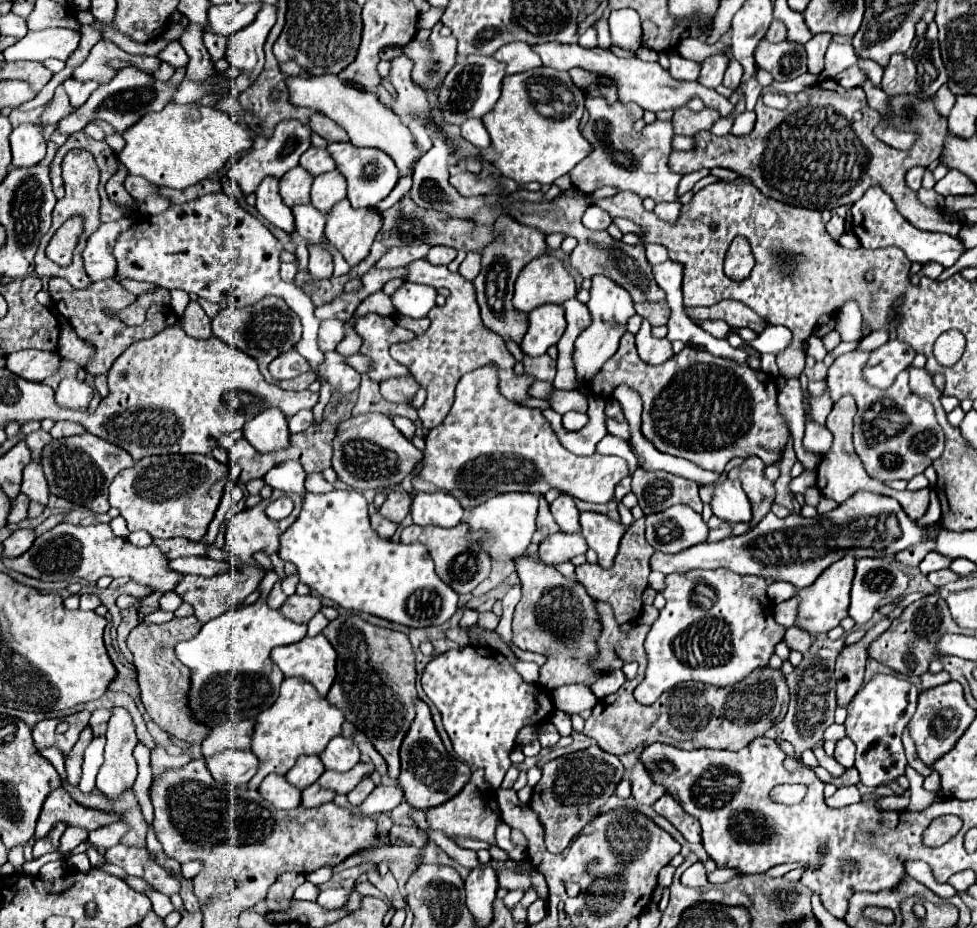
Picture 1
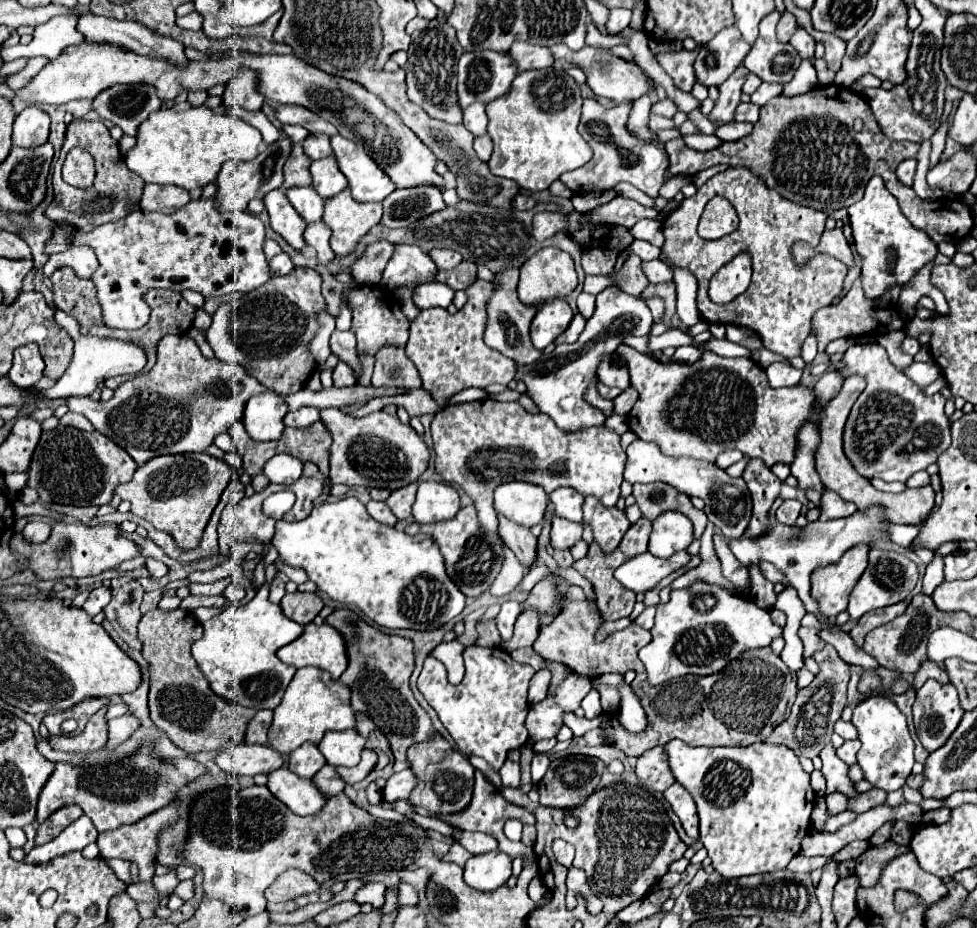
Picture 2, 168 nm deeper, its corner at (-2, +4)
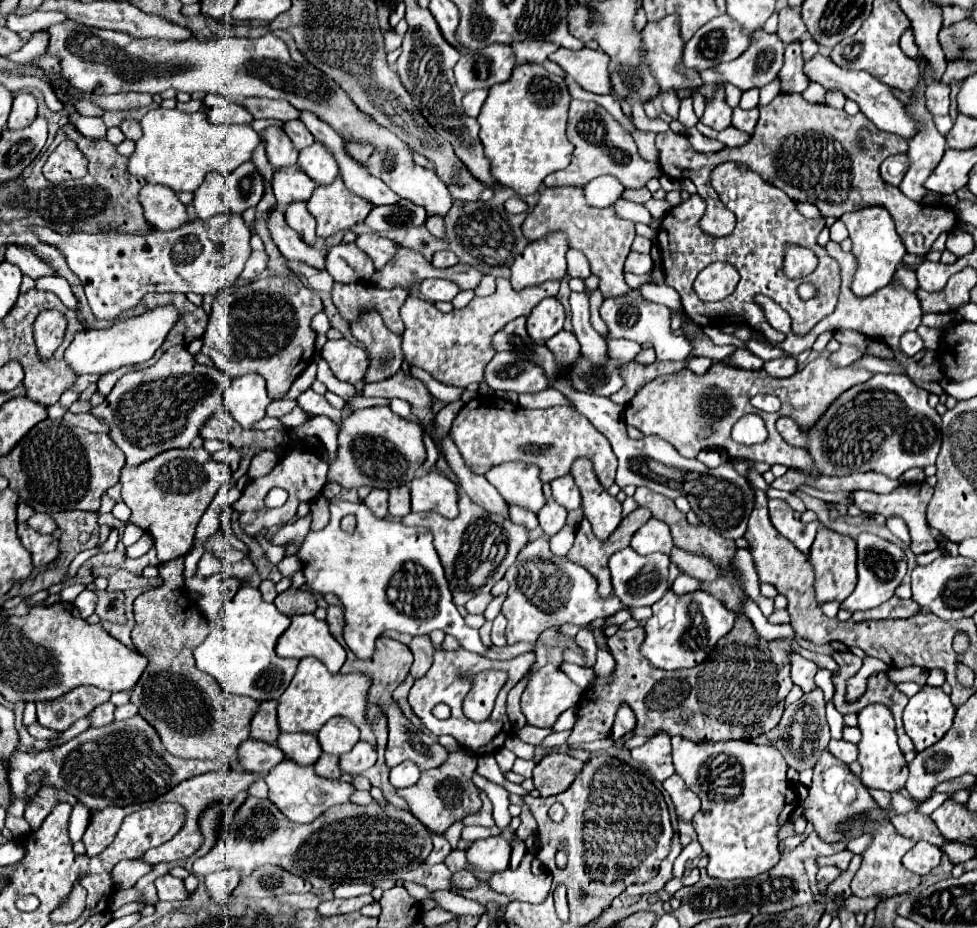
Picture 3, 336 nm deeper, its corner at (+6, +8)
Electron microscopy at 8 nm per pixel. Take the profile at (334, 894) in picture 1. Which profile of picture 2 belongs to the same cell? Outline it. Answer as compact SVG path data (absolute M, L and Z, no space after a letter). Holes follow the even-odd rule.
M370 881L370 883L364 883L356 893L354 893L354 899L358 903L372 903L376 909L384 905L384 891L386 891L386 885L380 883L380 881Z

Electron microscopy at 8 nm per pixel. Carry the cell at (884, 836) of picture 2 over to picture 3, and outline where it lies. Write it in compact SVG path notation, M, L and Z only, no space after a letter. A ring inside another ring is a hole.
M847 849L842 850L831 856L819 857L816 861L818 867L834 865L838 867L841 871L845 871L854 855L850 853Z

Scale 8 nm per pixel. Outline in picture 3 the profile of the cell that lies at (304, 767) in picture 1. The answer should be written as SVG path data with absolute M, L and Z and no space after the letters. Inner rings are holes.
M282 733L278 737L278 747L298 765L312 765L322 753L314 733Z

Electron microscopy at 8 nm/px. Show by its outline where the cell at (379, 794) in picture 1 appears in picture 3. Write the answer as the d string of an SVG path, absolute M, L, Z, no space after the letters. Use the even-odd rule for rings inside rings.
M402 761L400 765L392 767L390 771L390 783L400 789L400 787L412 787L420 779L420 769L414 761Z

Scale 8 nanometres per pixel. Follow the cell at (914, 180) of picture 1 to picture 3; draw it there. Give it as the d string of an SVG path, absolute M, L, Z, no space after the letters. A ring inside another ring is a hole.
M892 155L880 165L880 177L894 187L900 185L906 171L908 171L908 155Z

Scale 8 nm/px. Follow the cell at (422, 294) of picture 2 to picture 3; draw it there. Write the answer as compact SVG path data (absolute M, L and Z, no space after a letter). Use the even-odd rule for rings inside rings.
M426 279L420 285L422 297L426 297L428 301L436 303L436 301L452 301L462 289L446 279Z

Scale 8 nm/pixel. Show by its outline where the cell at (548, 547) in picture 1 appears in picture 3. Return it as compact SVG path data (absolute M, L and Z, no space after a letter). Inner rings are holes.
M550 497L546 501L546 505L536 513L538 515L538 521L540 521L540 527L546 535L554 535L558 533L564 525L566 525L566 515L568 511L560 505L556 505L556 501Z

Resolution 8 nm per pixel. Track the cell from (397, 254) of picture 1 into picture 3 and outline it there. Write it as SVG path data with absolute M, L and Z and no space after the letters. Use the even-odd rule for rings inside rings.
M340 243L330 249L326 271L338 283L356 283L370 281L374 265L364 253L360 253L360 249L356 249L354 243Z

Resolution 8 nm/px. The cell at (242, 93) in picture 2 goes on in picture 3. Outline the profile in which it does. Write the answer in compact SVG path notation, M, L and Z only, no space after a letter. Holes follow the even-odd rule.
M206 95L204 103L204 113L208 115L210 123L250 123L254 117L244 111L242 105L230 103L224 97L216 95Z

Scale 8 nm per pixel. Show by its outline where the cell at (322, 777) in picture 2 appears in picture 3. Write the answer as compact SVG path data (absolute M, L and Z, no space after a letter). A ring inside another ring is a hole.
M328 753L320 755L320 759L314 763L314 769L320 777L328 777L328 779L340 779L340 775L342 775L342 771L338 767L338 757L328 755Z

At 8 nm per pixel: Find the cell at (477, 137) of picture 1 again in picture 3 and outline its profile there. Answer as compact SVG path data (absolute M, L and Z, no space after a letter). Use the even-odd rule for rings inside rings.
M476 89L476 91L470 91L470 93L464 95L462 105L464 105L464 111L468 113L468 117L478 117L478 113L480 113L486 97L488 97L486 89Z

